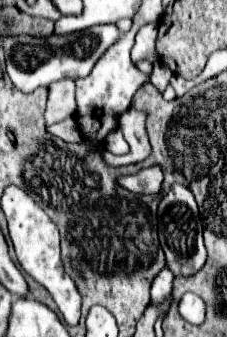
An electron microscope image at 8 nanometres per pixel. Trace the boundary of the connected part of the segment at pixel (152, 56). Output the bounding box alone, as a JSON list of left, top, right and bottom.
[131,23,158,63]

